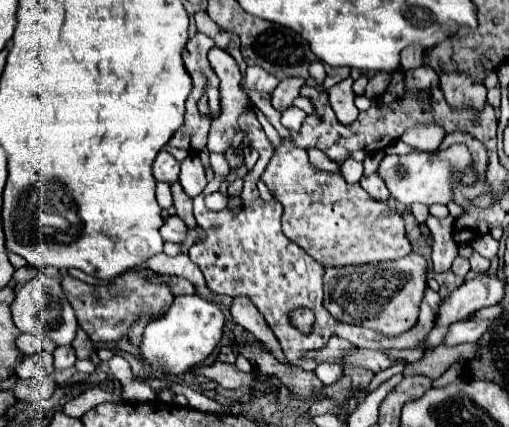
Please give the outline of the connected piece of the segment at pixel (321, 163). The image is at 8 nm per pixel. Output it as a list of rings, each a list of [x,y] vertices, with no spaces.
[[[309,148],[309,150],[307,150],[307,154],[309,154],[309,160],[311,160],[311,164],[313,164],[315,168],[325,170],[325,172],[339,170],[339,164],[337,164],[337,162],[333,162],[331,158],[327,158],[327,154],[323,154],[321,150],[317,150],[317,148]]]

